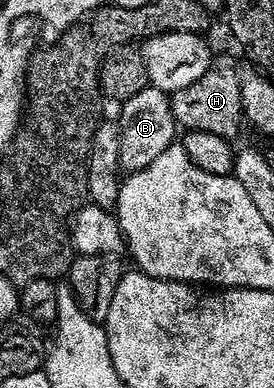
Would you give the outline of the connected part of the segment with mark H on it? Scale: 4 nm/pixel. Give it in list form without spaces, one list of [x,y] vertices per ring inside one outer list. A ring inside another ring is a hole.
[[[221,54],[210,61],[207,72],[195,80],[195,84],[187,84],[187,88],[172,91],[169,107],[173,118],[182,131],[198,130],[211,132],[220,138],[236,139],[240,124],[243,124],[240,67],[229,54]]]

